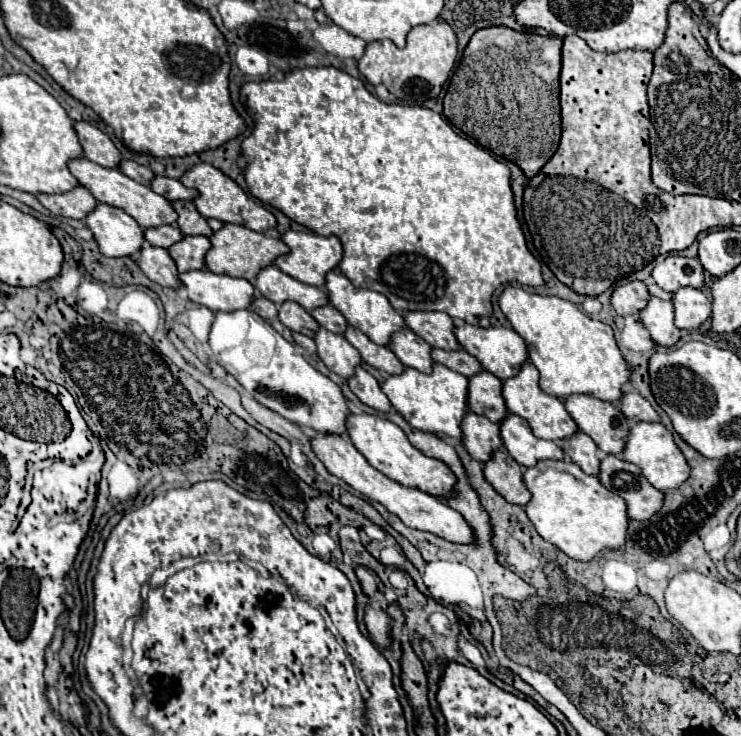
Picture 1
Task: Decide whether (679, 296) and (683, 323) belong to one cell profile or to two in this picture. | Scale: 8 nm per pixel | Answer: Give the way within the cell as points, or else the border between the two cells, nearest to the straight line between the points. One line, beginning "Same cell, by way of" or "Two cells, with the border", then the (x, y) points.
Same cell, by way of (689, 303)

